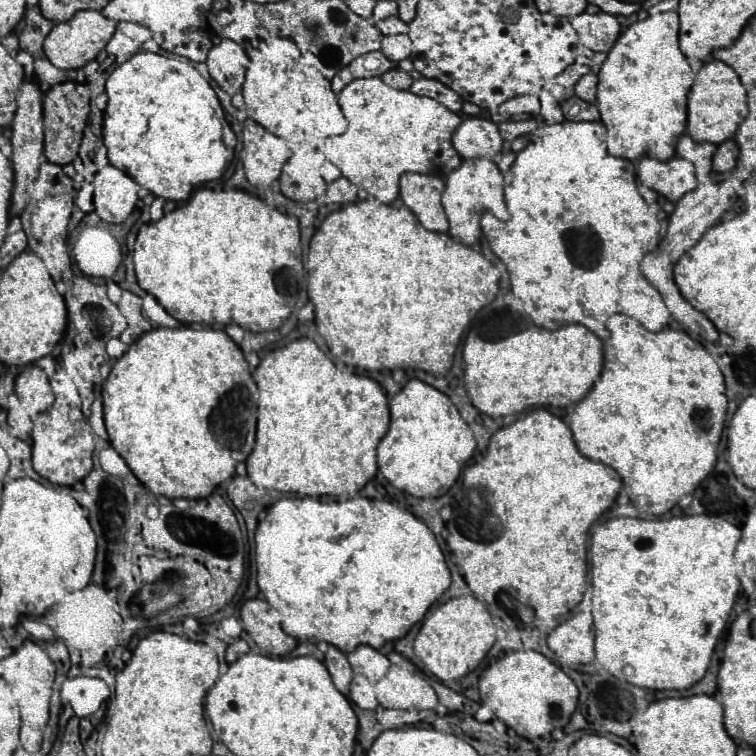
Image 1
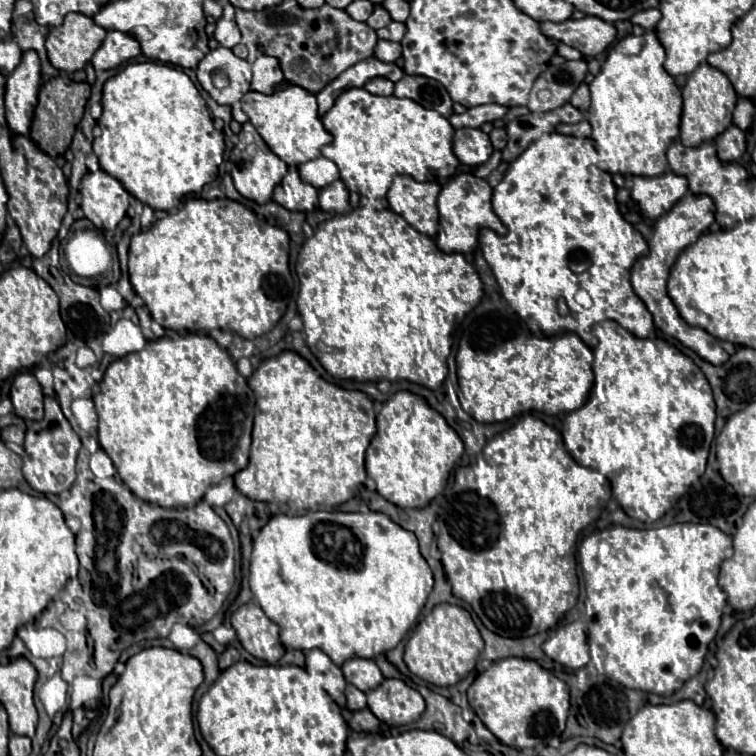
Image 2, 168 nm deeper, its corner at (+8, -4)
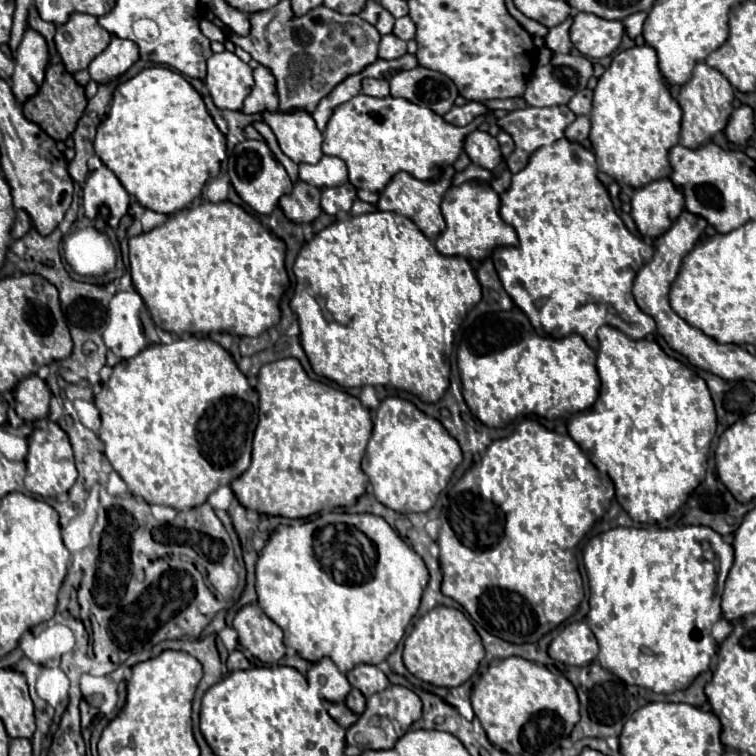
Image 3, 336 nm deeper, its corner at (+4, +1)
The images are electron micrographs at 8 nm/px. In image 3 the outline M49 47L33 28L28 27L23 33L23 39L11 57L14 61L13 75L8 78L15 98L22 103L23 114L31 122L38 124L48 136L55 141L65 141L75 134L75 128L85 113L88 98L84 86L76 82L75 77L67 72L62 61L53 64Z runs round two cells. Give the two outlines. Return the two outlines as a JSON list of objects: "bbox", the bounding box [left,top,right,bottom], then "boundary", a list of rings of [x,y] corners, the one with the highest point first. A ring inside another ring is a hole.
[{"bbox":[8,27,52,103],"boundary":[[[28,27],[17,51],[11,54],[14,69],[13,75],[8,78],[13,94],[19,102],[24,103],[41,87],[46,67],[52,60],[49,56],[52,54],[44,36]]]},{"bbox":[22,60,88,141],"boundary":[[[57,60],[48,63],[45,71],[45,79],[35,95],[27,98],[22,103],[23,114],[31,122],[38,124],[48,136],[55,141],[65,141],[69,136],[75,134],[75,128],[85,113],[88,98],[84,91],[84,86],[76,82],[75,77],[67,72],[62,61]]]}]

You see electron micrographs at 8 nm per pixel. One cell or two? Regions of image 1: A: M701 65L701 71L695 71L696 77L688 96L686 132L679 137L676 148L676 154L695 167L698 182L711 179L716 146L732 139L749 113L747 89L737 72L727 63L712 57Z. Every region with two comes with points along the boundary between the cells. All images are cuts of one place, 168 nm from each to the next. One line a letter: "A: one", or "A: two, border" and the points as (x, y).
A: two, border (686, 132), (697, 140), (707, 140), (716, 145)

